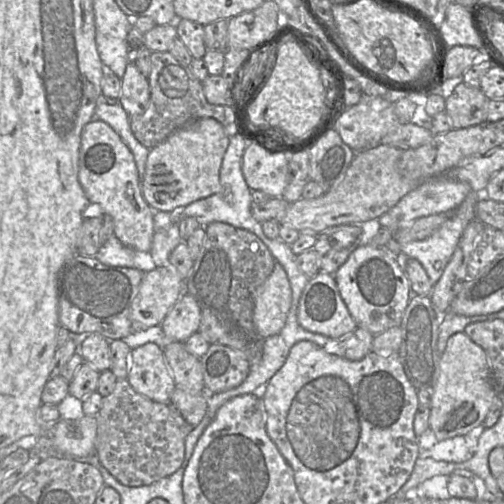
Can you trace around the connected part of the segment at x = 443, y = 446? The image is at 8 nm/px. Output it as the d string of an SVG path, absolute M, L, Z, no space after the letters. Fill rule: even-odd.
M480 425L465 435L438 441L429 449L420 448L419 456L456 463L467 461L475 454L484 429L484 426Z

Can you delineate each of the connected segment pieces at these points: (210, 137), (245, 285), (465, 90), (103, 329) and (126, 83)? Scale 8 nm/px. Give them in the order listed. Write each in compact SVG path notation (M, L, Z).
M214 118L193 120L150 149L142 195L152 209L176 213L187 205L221 192L220 168L229 136Z
M223 222L205 226L204 247L195 260L185 292L197 301L201 320L198 332L207 342L242 352L250 363L260 361L265 339L253 323L257 289L271 275L275 259L268 247L252 232Z
M464 82L447 92L445 112L452 121L452 128L467 128L487 121L489 101L480 88Z
M76 254L62 266L56 279L60 326L75 334L97 333L109 342L129 336L135 332L131 305L144 274L137 268L110 267L95 256Z
M128 63L121 84L119 103L127 114L132 117L144 113L150 101L150 86L135 63Z

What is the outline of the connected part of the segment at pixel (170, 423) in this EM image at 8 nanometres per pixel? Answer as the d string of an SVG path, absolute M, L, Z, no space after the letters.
M118 379L113 392L104 397L96 416L96 455L100 463L121 484L129 487L151 485L175 473L185 458L185 440L192 427L185 423L169 403L158 403L137 393L127 379Z

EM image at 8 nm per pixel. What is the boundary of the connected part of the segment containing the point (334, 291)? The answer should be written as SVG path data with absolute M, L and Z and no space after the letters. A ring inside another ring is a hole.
M318 273L304 287L299 300L297 320L305 330L331 339L342 339L358 327L341 297L334 275L327 273Z

